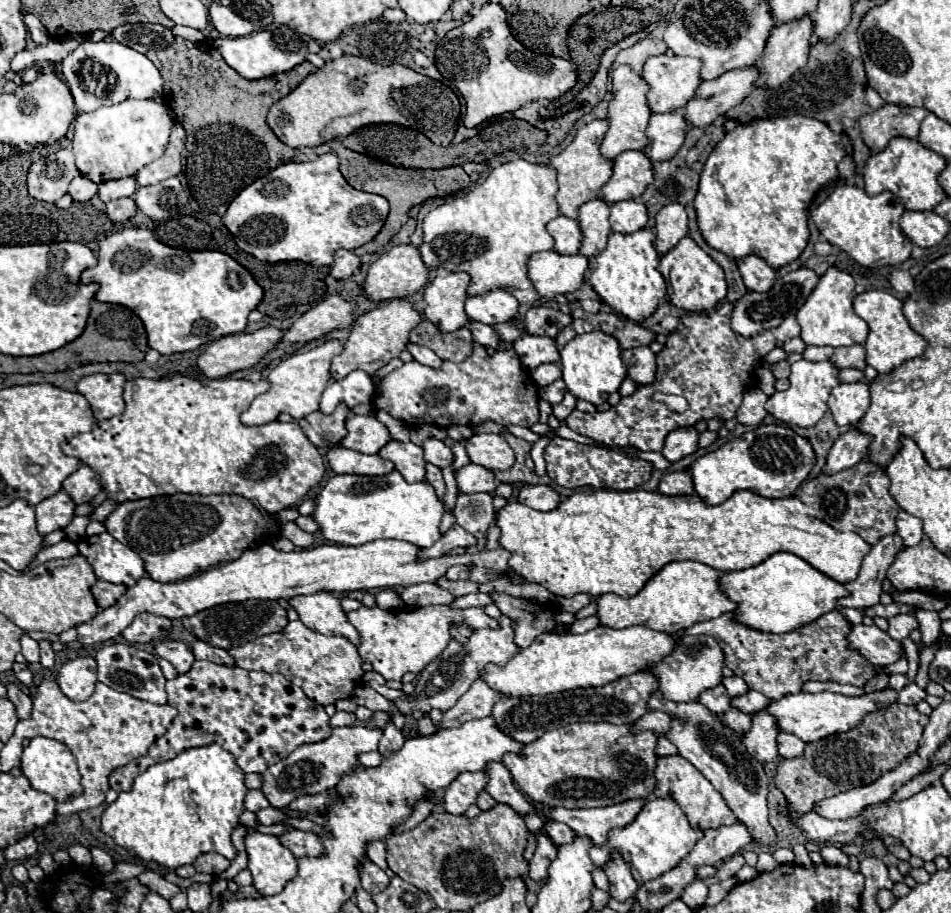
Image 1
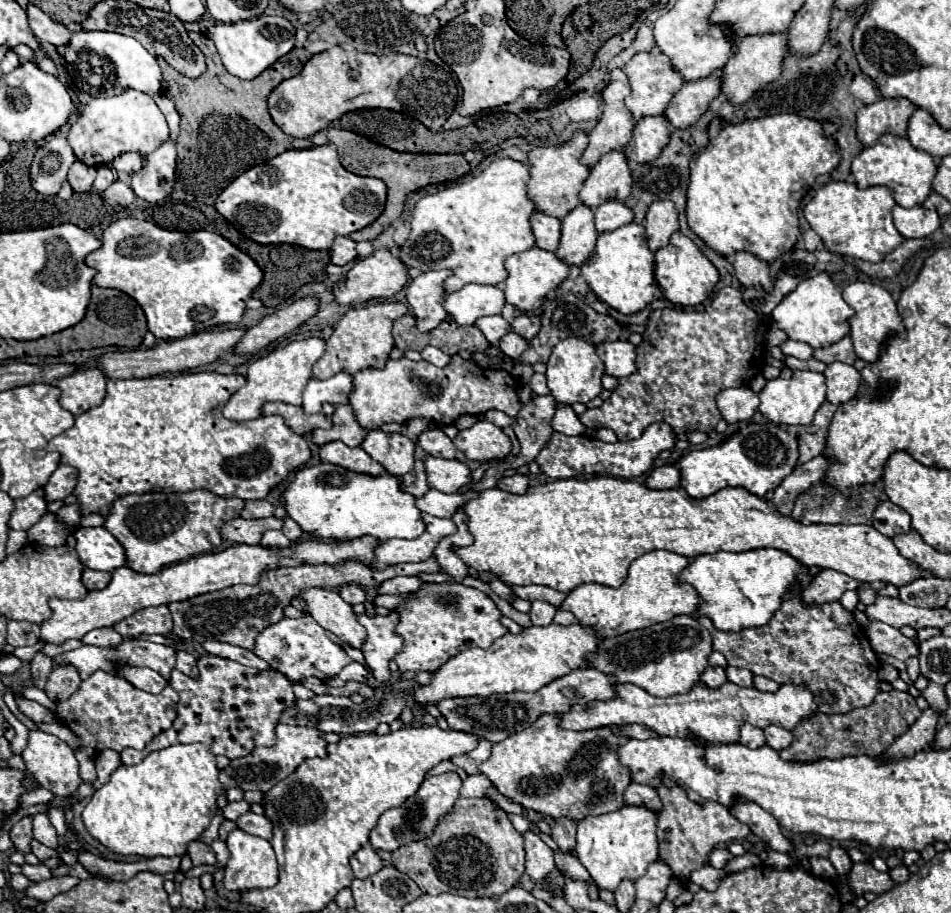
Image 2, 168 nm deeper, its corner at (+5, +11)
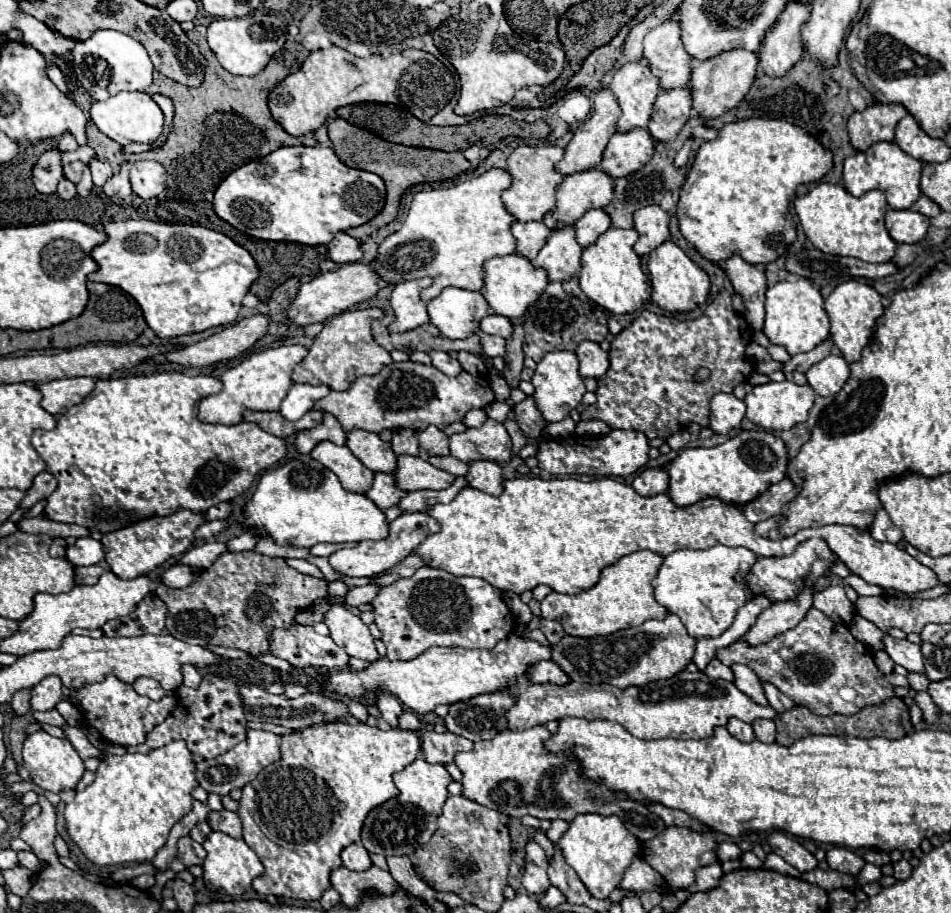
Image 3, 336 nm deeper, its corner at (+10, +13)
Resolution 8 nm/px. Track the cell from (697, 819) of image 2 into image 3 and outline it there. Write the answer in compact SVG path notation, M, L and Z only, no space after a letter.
M668 827L658 837L642 843L642 859L652 869L656 869L662 875L662 879L664 879L666 885L678 887L678 889L686 889L686 887L690 887L694 883L694 879L696 879L694 871L698 867L718 863L718 857L716 857L716 839L714 839L712 831L708 831L708 833L696 833L696 831L686 829L686 827Z

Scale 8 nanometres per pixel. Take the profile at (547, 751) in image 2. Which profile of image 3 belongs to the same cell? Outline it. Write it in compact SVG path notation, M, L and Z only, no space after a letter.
M542 725L524 731L504 731L490 741L474 741L472 751L456 753L454 763L462 771L462 795L508 817L532 815L538 819L564 819L570 823L580 813L616 815L642 843L666 829L664 821L648 811L646 805L632 799L620 799L608 787L580 779L580 767L572 755L548 755L542 747L548 735L550 731Z

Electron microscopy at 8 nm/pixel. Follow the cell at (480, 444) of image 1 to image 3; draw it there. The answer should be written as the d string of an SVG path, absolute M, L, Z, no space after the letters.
M486 419L480 429L454 433L450 437L450 455L464 463L476 459L506 463L512 457L512 441L502 423Z

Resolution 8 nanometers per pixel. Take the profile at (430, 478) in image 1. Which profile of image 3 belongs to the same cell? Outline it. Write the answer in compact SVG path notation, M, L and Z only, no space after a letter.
M378 473L376 479L374 479L372 489L370 489L366 495L368 495L368 499L372 499L372 503L376 503L376 507L380 507L382 511L386 511L388 507L396 505L406 493L400 491L400 489L394 485L394 475Z

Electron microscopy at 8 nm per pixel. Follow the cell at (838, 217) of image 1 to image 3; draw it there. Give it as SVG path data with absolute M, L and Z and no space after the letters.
M820 183L810 193L794 201L794 211L806 237L818 251L840 257L856 257L868 263L886 263L894 257L896 243L884 227L886 197L882 191L868 191L862 197L854 197L844 187Z

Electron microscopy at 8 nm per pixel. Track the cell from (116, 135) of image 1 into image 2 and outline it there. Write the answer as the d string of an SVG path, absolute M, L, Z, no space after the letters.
M125 89L121 95L95 97L83 105L79 117L71 123L67 141L79 161L95 167L113 163L113 159L127 151L153 153L167 137L169 127L155 101L141 91Z

